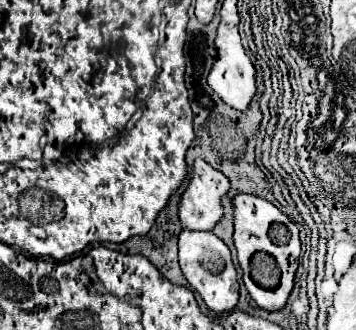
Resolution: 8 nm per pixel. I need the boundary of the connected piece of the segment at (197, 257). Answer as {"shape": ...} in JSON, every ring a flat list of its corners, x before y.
{"shape":[[183,228,183,232,179,234,179,264,193,290,199,292,211,312,231,312,237,306,239,284,231,260,231,250,213,232,189,232,187,228]]}

